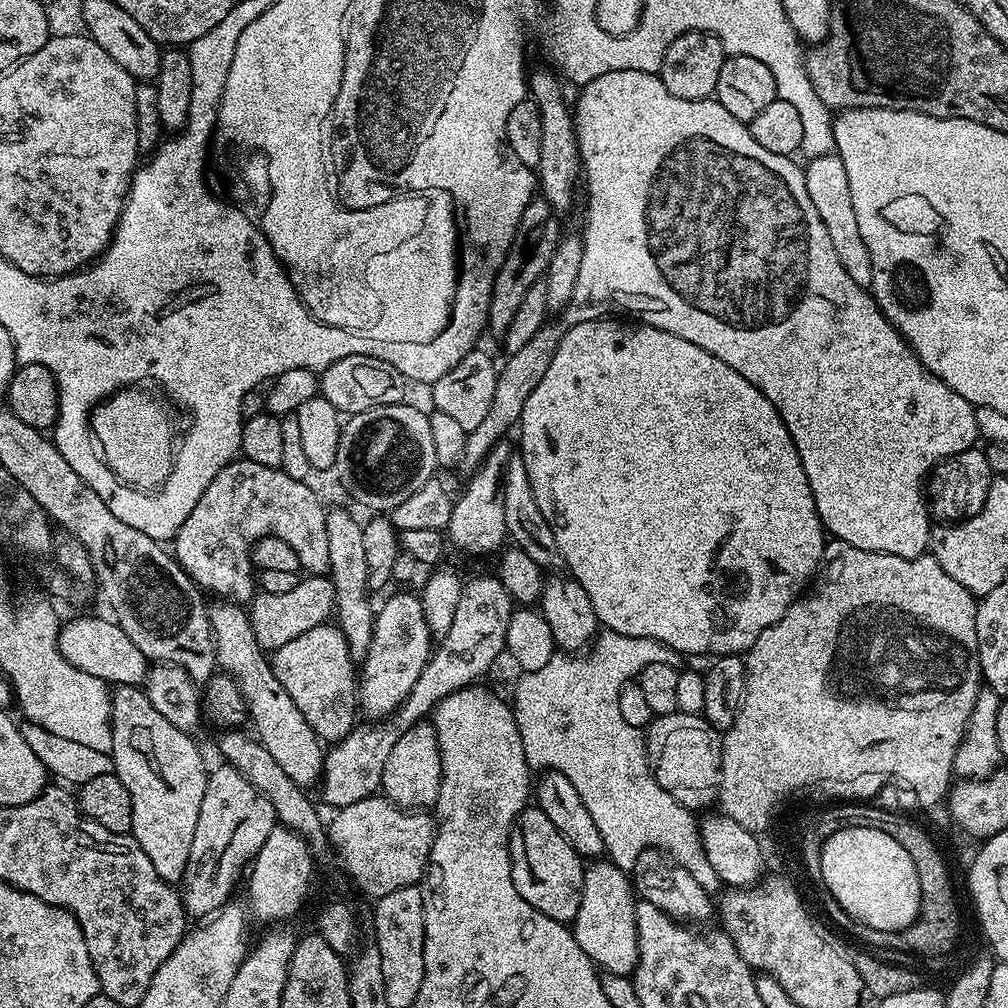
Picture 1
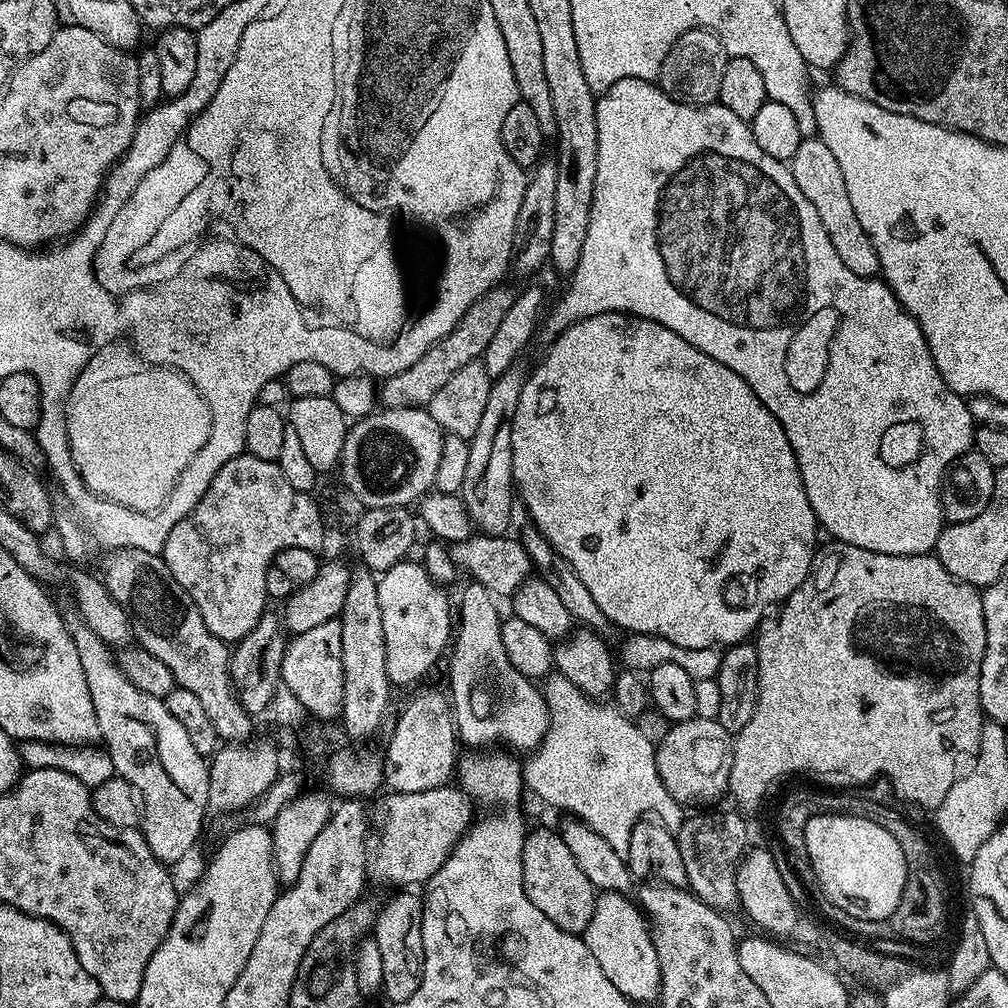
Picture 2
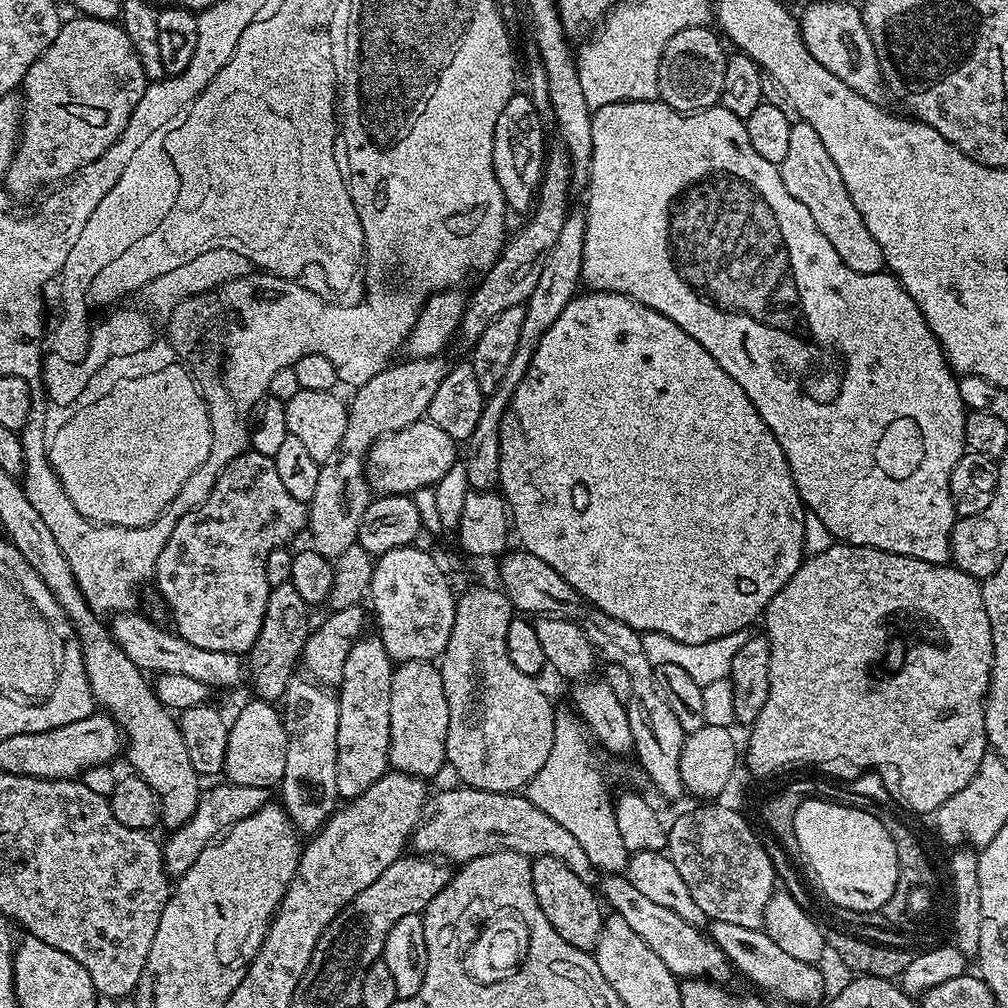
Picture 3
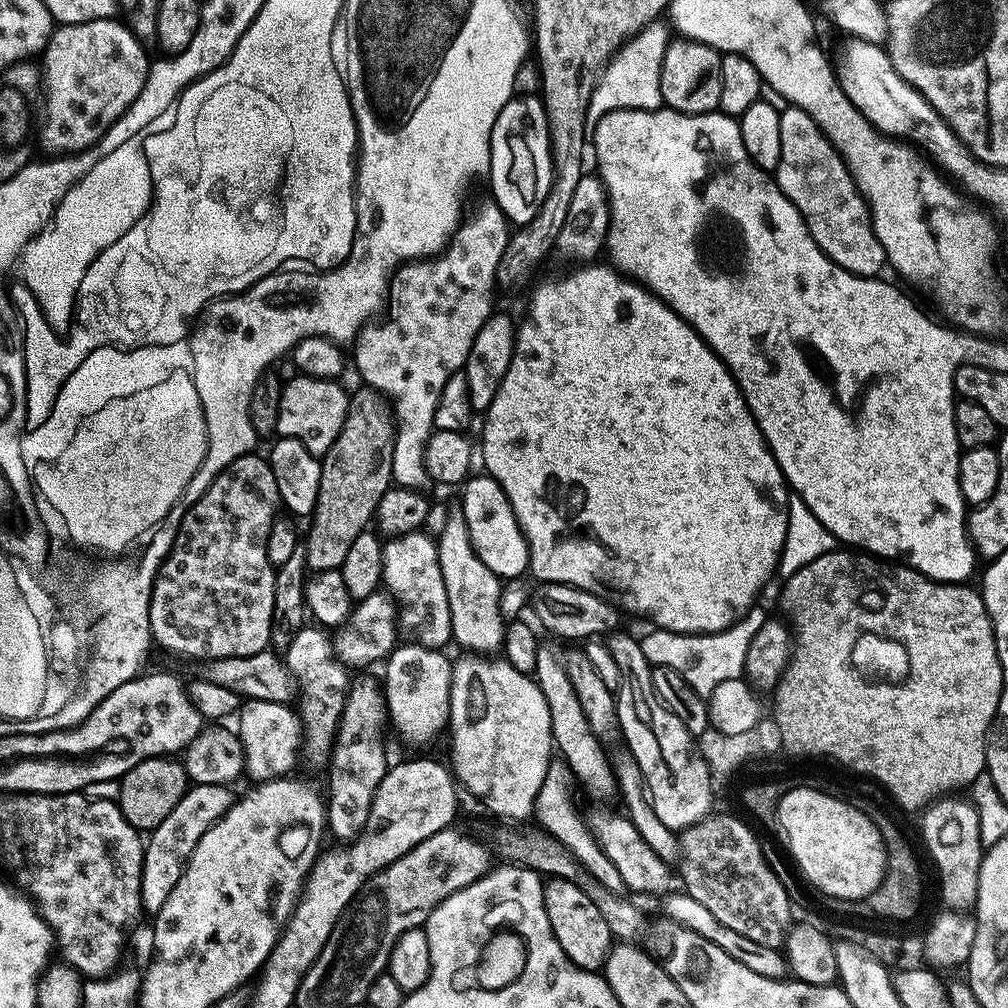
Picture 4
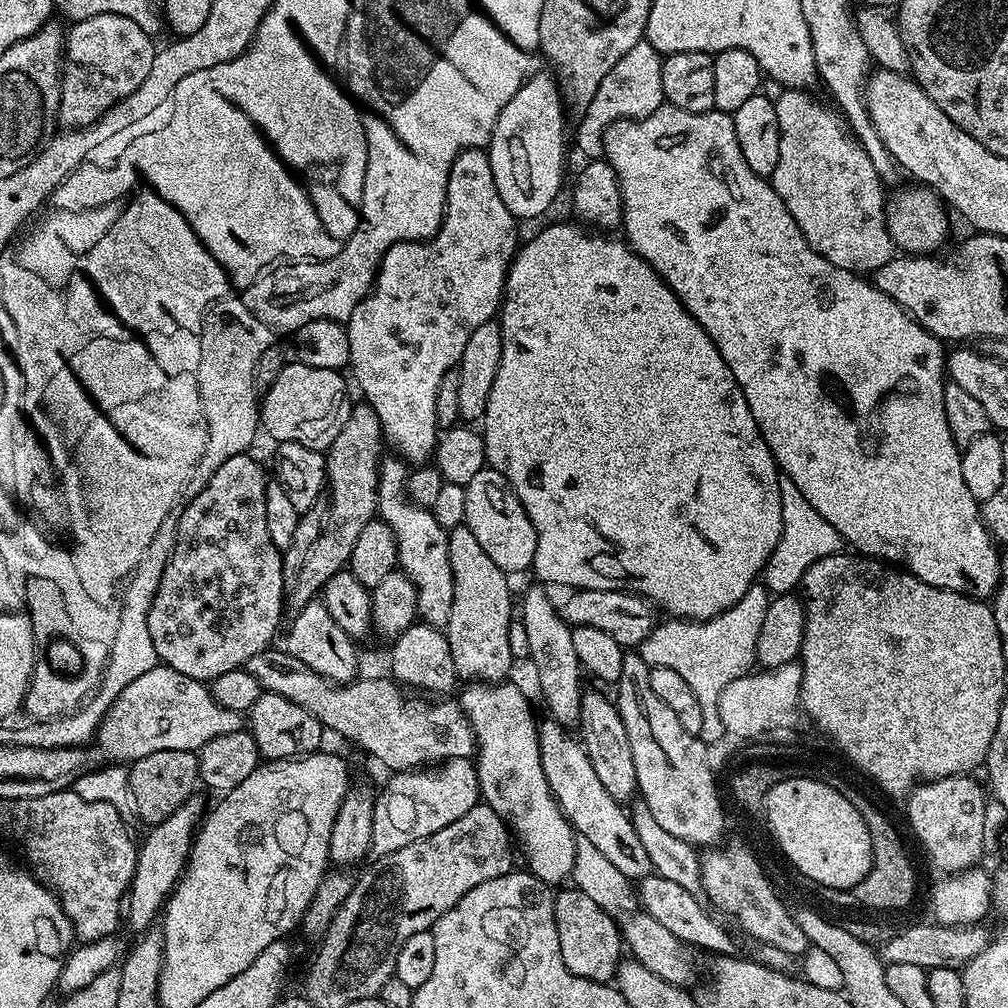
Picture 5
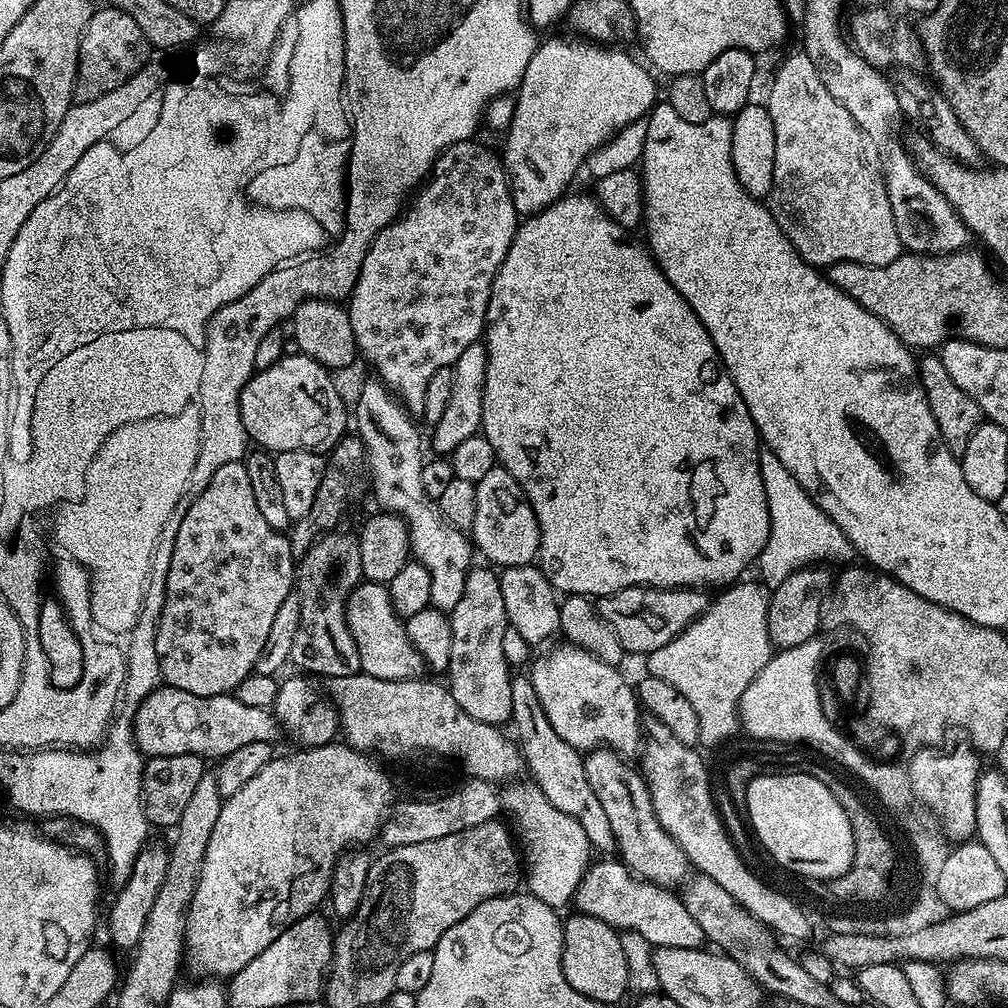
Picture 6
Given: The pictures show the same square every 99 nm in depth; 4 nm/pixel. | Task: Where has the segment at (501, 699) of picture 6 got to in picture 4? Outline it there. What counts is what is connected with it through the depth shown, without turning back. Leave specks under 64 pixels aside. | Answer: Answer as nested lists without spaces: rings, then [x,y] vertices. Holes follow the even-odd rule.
[[[454,506],[448,508],[446,514],[446,526],[442,534],[437,536],[436,553],[438,554],[438,566],[442,570],[442,582],[446,582],[446,599],[450,602],[450,622],[452,623],[452,640],[460,643],[464,650],[475,650],[480,654],[490,654],[499,649],[504,642],[504,629],[506,621],[499,610],[499,596],[502,581],[499,576],[478,558],[474,546],[470,542],[470,530],[466,526],[463,507]]]

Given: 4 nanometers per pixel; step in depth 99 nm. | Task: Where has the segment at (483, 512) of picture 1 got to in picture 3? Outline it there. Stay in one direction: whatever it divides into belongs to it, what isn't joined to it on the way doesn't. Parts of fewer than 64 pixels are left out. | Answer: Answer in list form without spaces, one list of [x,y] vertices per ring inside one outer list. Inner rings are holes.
[[[569,211],[566,222],[562,222],[562,231],[558,233],[558,242],[550,249],[550,254],[541,262],[542,274],[534,286],[534,294],[530,294],[524,305],[525,321],[522,322],[522,338],[518,338],[518,350],[514,350],[514,358],[502,382],[498,382],[498,390],[487,393],[482,410],[482,418],[478,418],[478,426],[474,434],[466,442],[468,457],[463,457],[466,466],[469,489],[486,492],[495,489],[500,482],[500,431],[506,410],[512,404],[514,390],[518,390],[518,382],[526,378],[526,370],[530,370],[530,362],[534,358],[534,350],[538,350],[538,342],[554,322],[566,310],[566,306],[578,295],[582,288],[582,258],[584,257],[584,239],[588,233],[588,217],[583,211]]]

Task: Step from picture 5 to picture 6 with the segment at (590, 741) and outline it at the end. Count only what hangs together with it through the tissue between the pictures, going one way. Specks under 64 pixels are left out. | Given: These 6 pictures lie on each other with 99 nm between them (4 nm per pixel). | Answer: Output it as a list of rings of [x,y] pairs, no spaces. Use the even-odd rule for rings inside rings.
[[[603,746],[593,748],[584,756],[584,769],[590,788],[594,794],[598,794],[598,800],[602,802],[606,818],[610,818],[610,826],[614,830],[615,851],[623,864],[640,879],[661,884],[663,888],[683,885],[690,872],[688,855],[666,832],[662,822],[658,822],[647,780],[624,760],[627,759],[616,749]]]

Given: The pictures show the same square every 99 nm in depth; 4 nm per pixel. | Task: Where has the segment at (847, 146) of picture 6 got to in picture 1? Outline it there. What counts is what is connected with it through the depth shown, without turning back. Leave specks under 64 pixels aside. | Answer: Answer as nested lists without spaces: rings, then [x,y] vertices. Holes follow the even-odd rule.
[[[835,154],[814,158],[807,161],[803,169],[806,194],[810,194],[810,202],[814,202],[814,210],[818,210],[818,218],[822,218],[826,234],[830,234],[830,242],[838,253],[838,262],[842,262],[842,270],[846,270],[846,274],[855,280],[871,281],[870,250],[866,250],[866,242],[862,242],[862,233],[858,230],[858,214],[854,214],[854,202],[850,199],[850,178],[846,178],[846,166],[842,158]]]

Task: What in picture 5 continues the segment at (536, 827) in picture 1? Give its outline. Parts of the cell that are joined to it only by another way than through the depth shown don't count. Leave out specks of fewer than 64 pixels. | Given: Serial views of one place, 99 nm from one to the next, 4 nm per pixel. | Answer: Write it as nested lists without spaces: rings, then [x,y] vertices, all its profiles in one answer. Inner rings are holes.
[[[569,886],[565,892],[556,892],[552,909],[558,930],[558,946],[562,950],[562,962],[570,974],[592,980],[595,984],[607,984],[616,975],[622,953],[622,932],[617,921],[608,916],[598,902],[582,894],[579,888]]]

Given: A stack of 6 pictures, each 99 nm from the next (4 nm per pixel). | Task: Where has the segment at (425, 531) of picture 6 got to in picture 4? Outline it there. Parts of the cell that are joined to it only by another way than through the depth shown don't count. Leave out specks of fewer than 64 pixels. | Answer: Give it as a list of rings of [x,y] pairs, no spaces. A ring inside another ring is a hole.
[[[423,530],[407,532],[393,536],[384,544],[384,579],[383,587],[396,602],[398,609],[398,628],[404,632],[413,644],[427,648],[443,649],[444,643],[452,640],[452,623],[450,622],[450,602],[446,599],[446,582],[442,582],[442,570],[438,566],[436,542]]]

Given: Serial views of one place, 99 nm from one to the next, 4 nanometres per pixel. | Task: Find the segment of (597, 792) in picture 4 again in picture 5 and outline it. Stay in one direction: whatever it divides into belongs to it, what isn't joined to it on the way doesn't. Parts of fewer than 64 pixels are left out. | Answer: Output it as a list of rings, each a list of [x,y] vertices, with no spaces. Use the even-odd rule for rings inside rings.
[[[543,587],[532,588],[518,604],[518,623],[526,630],[526,639],[530,650],[528,660],[536,671],[536,684],[544,695],[547,715],[563,726],[576,726],[580,723],[580,676],[582,669],[578,662],[578,653],[574,650],[572,628],[561,618],[557,605],[543,592]]]

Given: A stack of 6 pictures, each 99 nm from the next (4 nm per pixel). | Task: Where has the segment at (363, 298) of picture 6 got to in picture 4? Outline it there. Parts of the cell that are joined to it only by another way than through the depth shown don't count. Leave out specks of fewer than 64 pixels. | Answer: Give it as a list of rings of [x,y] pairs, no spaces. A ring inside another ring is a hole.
[[[494,202],[481,210],[477,216],[463,221],[457,228],[452,242],[439,256],[408,262],[395,273],[390,286],[390,300],[396,305],[392,308],[392,317],[381,324],[369,322],[361,328],[354,341],[356,348],[356,372],[367,387],[376,389],[385,397],[394,400],[394,419],[396,421],[396,441],[392,451],[392,478],[399,487],[415,492],[431,493],[434,488],[432,475],[424,465],[424,447],[434,431],[434,410],[438,410],[438,398],[442,386],[454,373],[463,369],[468,361],[470,346],[478,330],[493,315],[492,291],[497,291],[496,271],[498,262],[508,245],[510,223],[504,211]]]

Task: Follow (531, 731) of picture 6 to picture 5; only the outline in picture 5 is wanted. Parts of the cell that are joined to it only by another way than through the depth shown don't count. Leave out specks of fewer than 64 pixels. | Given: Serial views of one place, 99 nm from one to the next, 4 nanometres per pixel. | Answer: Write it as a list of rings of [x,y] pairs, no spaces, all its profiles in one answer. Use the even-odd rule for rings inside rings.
[[[551,718],[541,719],[538,729],[537,746],[541,752],[542,772],[552,798],[578,833],[579,839],[591,842],[610,863],[618,866],[620,873],[628,877],[629,881],[639,882],[653,875],[650,854],[646,854],[642,841],[638,839],[631,815],[621,801],[606,794],[606,786],[598,782],[598,774],[594,774],[594,766],[590,766],[590,758],[584,753],[583,743],[574,738],[571,740],[567,734],[569,731]]]

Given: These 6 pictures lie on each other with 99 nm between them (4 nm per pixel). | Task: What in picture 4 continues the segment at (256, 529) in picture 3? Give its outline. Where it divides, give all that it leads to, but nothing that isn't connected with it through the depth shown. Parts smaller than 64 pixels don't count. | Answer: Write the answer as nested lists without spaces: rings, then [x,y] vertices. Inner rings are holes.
[[[249,454],[230,462],[226,470],[214,478],[212,485],[186,510],[182,522],[178,526],[178,534],[174,538],[172,548],[168,551],[168,557],[160,563],[160,571],[156,574],[156,581],[152,587],[152,601],[150,602],[150,626],[152,627],[152,639],[157,645],[169,648],[172,652],[178,652],[184,656],[194,656],[199,662],[217,660],[218,658],[234,658],[235,656],[253,656],[265,651],[269,647],[272,638],[272,607],[274,606],[274,578],[275,571],[266,558],[266,538],[270,534],[270,526],[278,519],[278,513],[282,505],[278,486],[274,482],[274,470],[268,464],[263,455]]]

